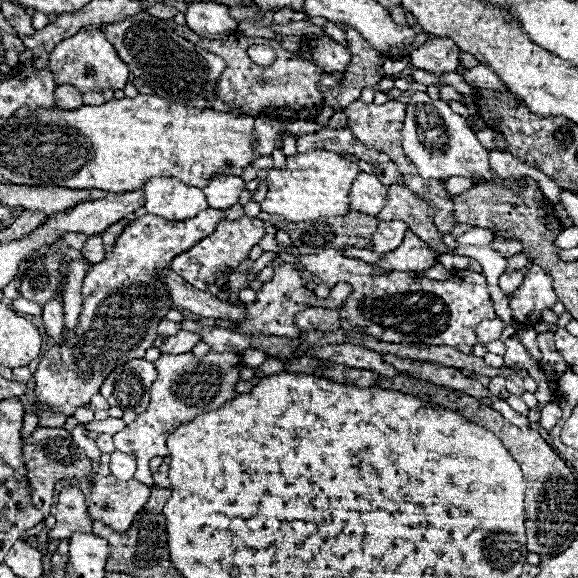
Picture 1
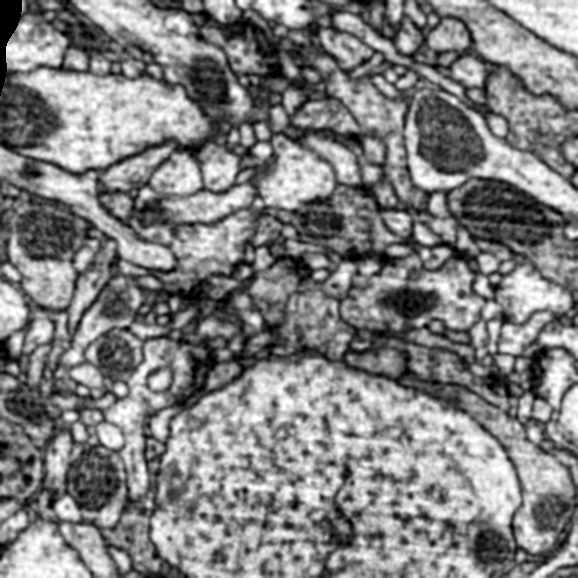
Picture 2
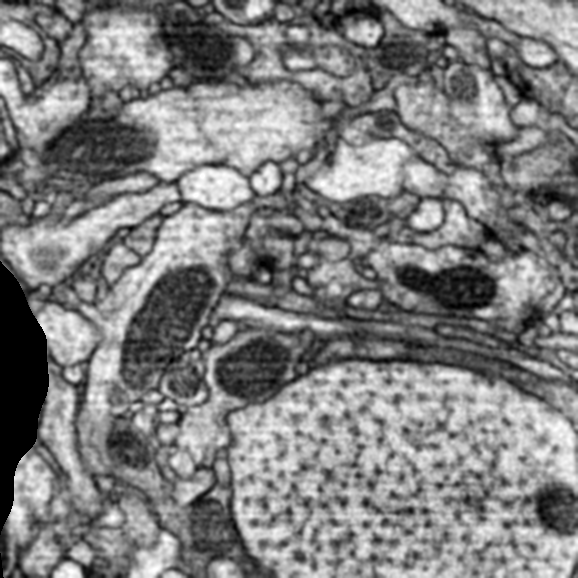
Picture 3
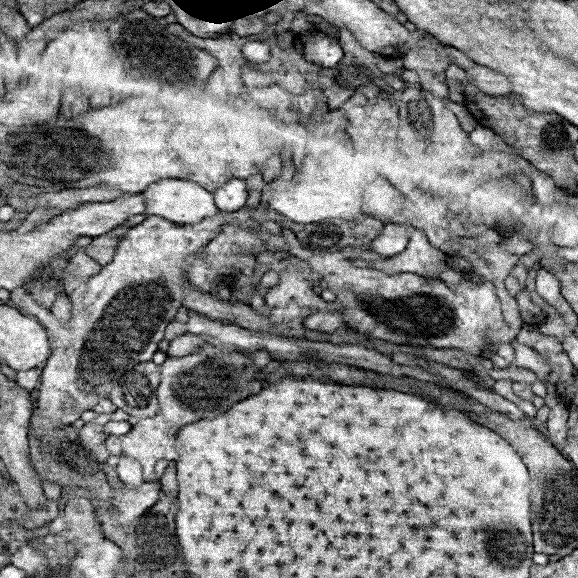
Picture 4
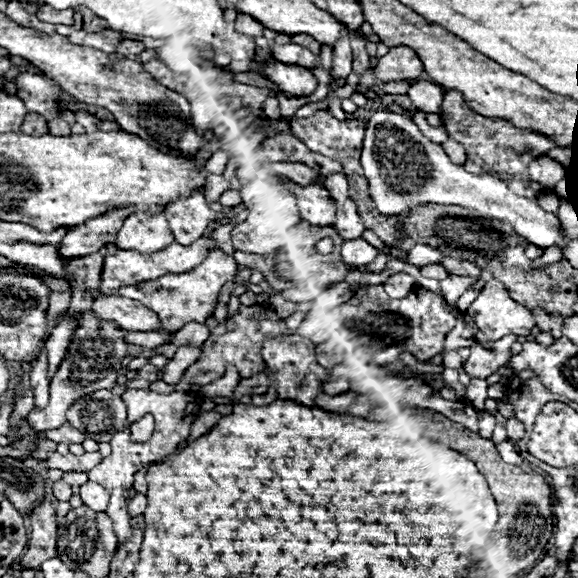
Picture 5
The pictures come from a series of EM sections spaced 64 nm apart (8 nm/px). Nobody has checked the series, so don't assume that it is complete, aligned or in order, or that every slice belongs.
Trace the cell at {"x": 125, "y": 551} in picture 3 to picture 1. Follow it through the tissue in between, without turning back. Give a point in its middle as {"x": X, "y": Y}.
{"x": 72, "y": 511}

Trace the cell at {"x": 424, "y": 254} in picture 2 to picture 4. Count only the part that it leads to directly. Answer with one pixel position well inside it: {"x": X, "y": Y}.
{"x": 452, "y": 279}

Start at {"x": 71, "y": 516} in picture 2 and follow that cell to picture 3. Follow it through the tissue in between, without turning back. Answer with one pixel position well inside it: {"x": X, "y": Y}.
{"x": 148, "y": 565}

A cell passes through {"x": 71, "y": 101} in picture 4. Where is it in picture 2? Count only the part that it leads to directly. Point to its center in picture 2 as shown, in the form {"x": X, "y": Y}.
{"x": 76, "y": 60}

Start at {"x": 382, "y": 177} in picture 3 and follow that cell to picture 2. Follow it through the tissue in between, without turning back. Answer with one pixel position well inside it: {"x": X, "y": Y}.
{"x": 299, "y": 177}

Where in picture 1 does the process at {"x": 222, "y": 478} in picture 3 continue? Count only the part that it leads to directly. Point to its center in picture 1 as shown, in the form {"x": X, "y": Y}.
{"x": 161, "y": 478}

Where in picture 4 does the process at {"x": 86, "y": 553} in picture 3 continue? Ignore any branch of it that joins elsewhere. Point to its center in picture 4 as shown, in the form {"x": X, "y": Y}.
{"x": 32, "y": 562}

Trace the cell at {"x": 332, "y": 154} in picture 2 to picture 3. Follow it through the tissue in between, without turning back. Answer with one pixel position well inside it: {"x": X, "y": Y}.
{"x": 424, "y": 179}

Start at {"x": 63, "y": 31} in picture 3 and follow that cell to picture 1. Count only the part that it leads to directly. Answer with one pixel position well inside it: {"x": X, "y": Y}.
{"x": 21, "y": 22}

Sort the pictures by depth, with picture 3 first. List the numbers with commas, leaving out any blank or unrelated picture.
3, 4, 1, 5, 2

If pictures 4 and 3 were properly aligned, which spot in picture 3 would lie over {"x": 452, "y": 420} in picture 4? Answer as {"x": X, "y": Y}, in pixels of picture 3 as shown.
{"x": 500, "y": 390}

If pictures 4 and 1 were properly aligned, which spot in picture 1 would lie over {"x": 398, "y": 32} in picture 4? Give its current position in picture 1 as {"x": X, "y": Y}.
{"x": 405, "y": 34}

